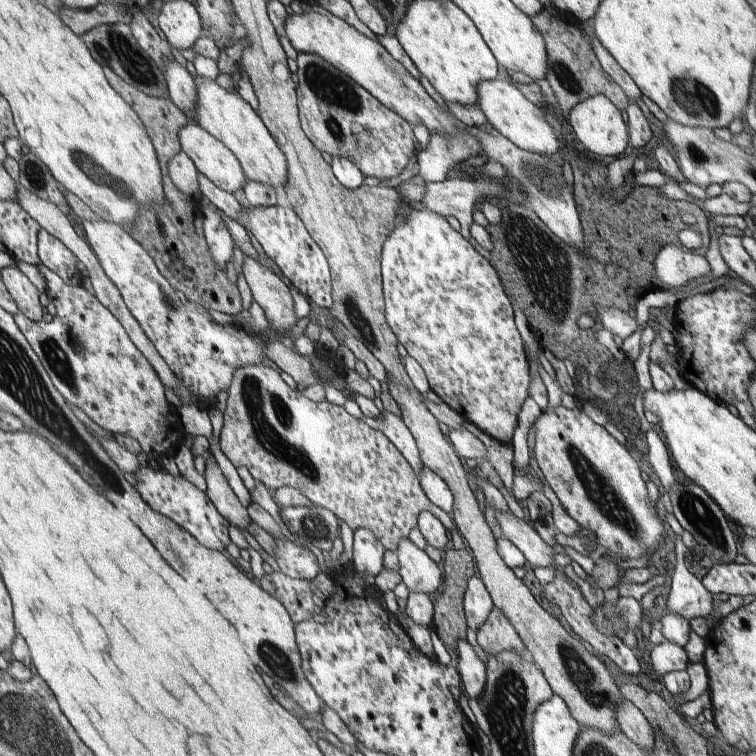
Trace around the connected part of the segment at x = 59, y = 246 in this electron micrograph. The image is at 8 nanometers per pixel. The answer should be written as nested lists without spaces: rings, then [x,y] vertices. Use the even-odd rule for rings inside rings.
[[[46,231],[39,232],[40,260],[52,272],[59,273],[69,285],[81,285],[82,272],[78,270],[79,257],[59,238]]]

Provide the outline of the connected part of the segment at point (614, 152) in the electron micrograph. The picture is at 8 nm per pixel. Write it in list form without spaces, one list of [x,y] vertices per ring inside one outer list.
[[[594,95],[590,99],[583,100],[566,114],[572,130],[576,133],[577,139],[598,156],[614,158],[620,156],[628,146],[628,130],[626,122],[622,118],[622,111],[604,95]]]

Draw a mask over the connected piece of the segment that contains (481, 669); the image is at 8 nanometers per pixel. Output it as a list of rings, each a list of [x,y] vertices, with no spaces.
[[[466,639],[457,642],[458,657],[456,665],[462,678],[460,688],[470,698],[479,699],[485,691],[487,681],[487,670],[484,662],[478,657],[474,648]]]

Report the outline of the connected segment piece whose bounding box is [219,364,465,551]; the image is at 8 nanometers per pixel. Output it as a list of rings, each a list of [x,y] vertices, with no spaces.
[[[266,365],[240,367],[235,372],[228,391],[227,407],[223,412],[224,425],[219,444],[222,452],[235,467],[244,466],[256,482],[267,490],[280,487],[298,489],[316,507],[332,511],[341,522],[346,522],[353,531],[370,529],[389,551],[396,551],[404,539],[418,526],[419,515],[429,511],[448,528],[455,549],[464,549],[464,544],[453,519],[442,508],[432,504],[423,491],[419,475],[399,448],[372,428],[366,420],[352,418],[344,407],[334,406],[329,401],[312,402],[302,391],[292,390],[278,371]]]

